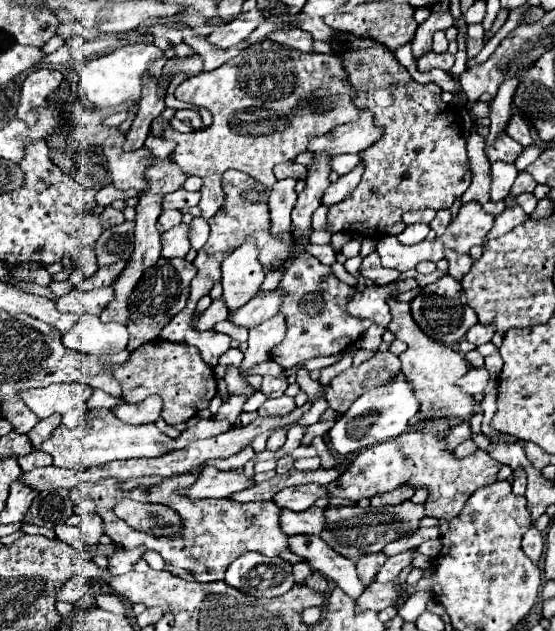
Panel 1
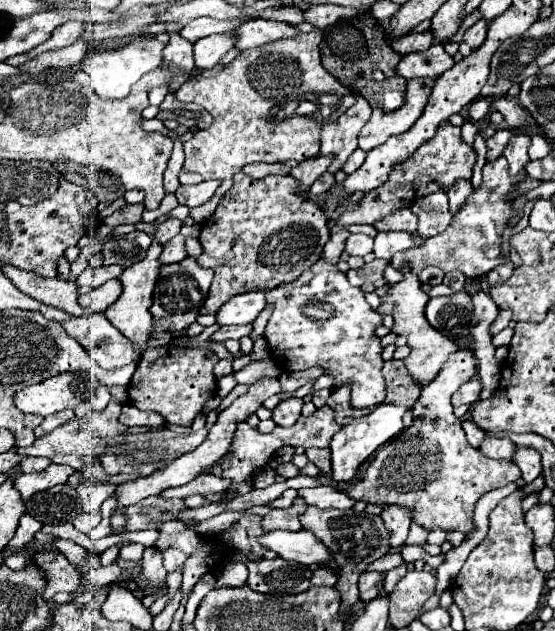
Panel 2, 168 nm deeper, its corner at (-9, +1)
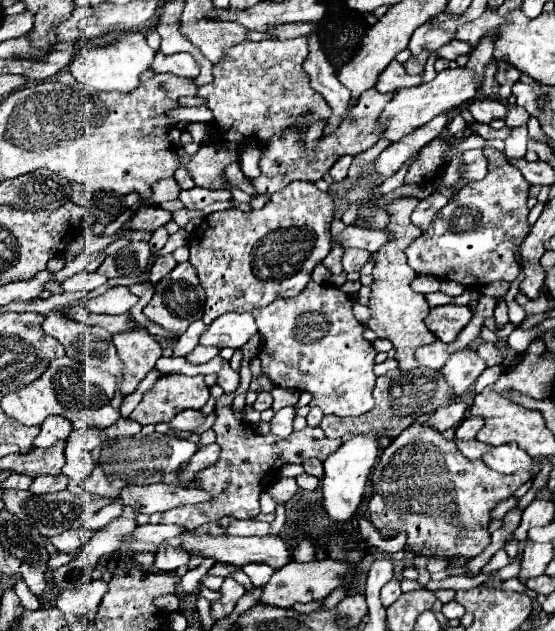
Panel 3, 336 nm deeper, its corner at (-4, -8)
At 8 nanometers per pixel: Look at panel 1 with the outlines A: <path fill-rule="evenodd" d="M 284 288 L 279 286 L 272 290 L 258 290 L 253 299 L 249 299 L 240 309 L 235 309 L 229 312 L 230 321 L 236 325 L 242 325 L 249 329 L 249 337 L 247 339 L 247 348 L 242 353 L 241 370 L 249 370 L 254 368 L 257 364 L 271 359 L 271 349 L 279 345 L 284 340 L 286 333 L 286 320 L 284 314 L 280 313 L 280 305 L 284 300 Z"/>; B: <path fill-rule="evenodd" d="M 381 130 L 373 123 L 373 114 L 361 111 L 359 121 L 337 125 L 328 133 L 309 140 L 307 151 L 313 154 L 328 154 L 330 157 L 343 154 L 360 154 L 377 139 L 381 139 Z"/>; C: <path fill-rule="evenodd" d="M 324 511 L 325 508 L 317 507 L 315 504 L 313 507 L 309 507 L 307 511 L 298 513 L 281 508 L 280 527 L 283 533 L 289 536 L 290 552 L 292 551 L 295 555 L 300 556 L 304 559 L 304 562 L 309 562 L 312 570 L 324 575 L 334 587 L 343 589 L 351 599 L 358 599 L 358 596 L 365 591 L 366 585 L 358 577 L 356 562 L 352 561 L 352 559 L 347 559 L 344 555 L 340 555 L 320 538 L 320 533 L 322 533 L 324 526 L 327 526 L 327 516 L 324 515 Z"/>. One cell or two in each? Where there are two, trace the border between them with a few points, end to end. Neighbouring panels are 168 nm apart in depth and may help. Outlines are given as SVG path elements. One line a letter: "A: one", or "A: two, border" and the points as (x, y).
A: two, border (279, 312), (252, 326), (249, 330)
B: one
C: two, border (289, 536), (293, 534), (313, 534), (319, 536)

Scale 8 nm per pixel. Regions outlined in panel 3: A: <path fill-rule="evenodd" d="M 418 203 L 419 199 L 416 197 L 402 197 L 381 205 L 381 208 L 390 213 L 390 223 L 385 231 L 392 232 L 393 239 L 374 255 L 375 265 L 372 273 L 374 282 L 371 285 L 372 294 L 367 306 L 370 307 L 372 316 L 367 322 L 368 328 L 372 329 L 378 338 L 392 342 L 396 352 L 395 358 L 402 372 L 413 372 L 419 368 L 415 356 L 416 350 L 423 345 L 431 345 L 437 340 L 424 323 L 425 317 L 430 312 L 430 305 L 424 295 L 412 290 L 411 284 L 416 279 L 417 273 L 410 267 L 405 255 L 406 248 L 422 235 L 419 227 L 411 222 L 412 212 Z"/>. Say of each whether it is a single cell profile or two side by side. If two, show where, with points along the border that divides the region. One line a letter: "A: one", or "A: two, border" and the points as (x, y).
A: one

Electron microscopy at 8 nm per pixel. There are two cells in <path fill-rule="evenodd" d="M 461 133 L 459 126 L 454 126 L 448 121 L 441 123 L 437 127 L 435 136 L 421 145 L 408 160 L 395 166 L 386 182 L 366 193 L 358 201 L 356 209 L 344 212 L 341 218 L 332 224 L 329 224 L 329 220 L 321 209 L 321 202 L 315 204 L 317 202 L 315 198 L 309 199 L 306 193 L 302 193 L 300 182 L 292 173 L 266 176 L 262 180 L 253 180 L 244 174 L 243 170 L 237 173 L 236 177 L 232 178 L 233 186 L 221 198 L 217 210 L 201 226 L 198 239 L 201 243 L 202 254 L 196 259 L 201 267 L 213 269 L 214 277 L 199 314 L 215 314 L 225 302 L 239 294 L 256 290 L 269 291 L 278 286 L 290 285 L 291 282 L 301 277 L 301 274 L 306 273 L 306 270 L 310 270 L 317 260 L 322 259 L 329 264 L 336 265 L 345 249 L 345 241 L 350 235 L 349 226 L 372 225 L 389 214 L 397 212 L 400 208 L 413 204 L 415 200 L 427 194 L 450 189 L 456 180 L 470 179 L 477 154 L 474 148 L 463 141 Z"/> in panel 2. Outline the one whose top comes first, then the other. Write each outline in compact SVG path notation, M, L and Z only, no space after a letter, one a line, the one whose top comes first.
M448 121L441 123L435 136L421 145L408 160L395 166L386 182L366 193L358 201L356 209L344 212L336 223L329 224L330 239L324 246L322 260L335 265L340 261L339 256L345 249L345 241L350 235L349 226L372 225L427 194L450 189L456 180L470 179L477 154L474 148L463 141L461 133L459 126L454 126Z
M242 170L232 180L233 186L221 198L213 215L203 222L198 238L202 254L197 256L197 262L201 267L214 271L207 299L199 314L215 314L225 302L239 294L256 290L269 291L278 286L290 285L306 270L310 270L317 260L322 259L324 246L330 239L329 220L321 209L321 202L315 204L315 198L309 199L306 193L302 193L300 182L292 173L253 180Z

